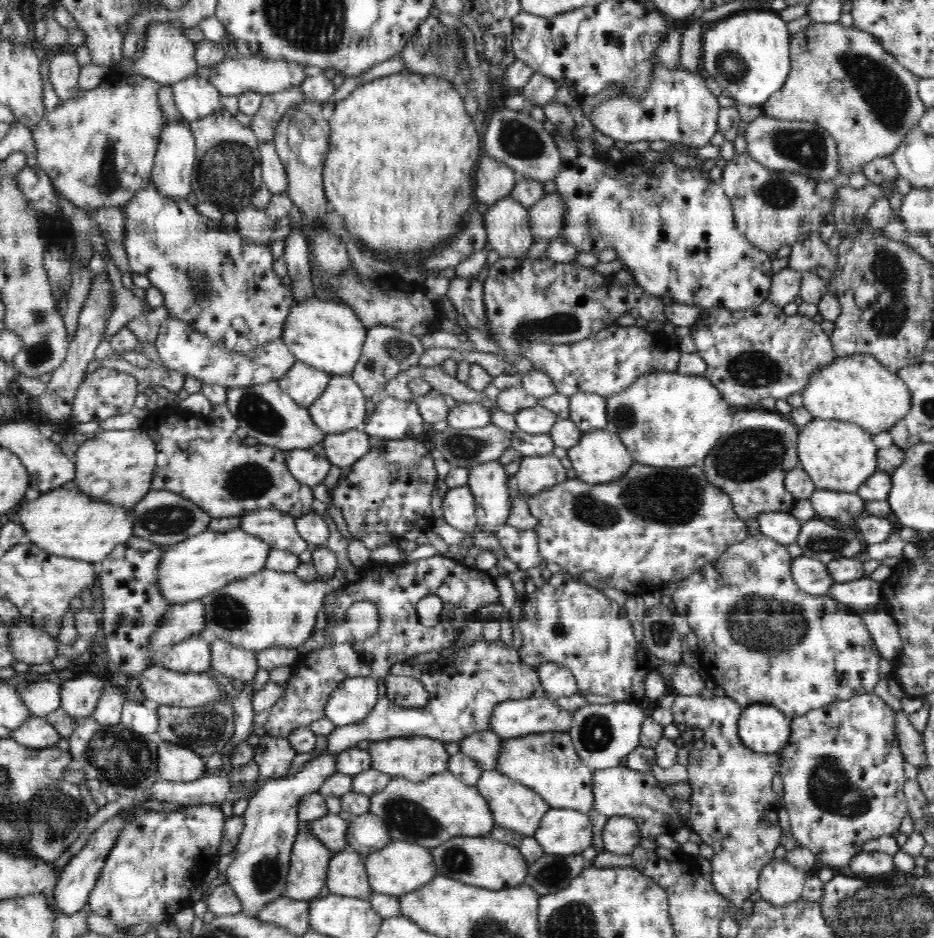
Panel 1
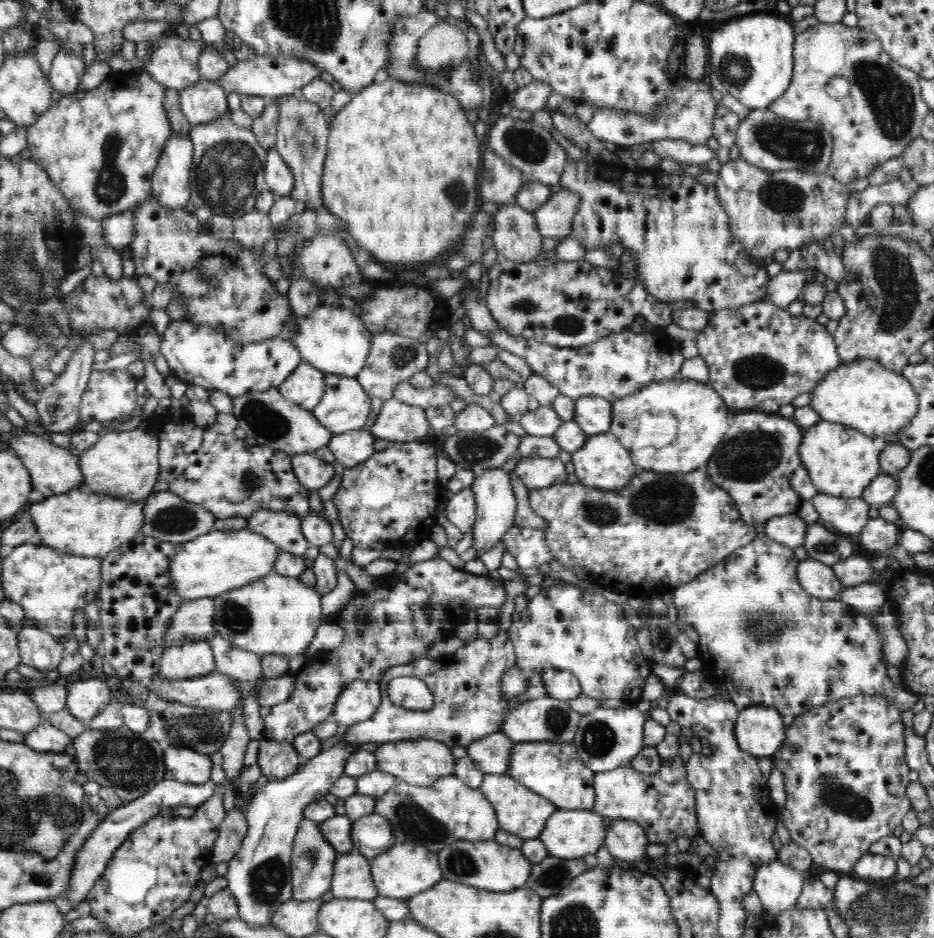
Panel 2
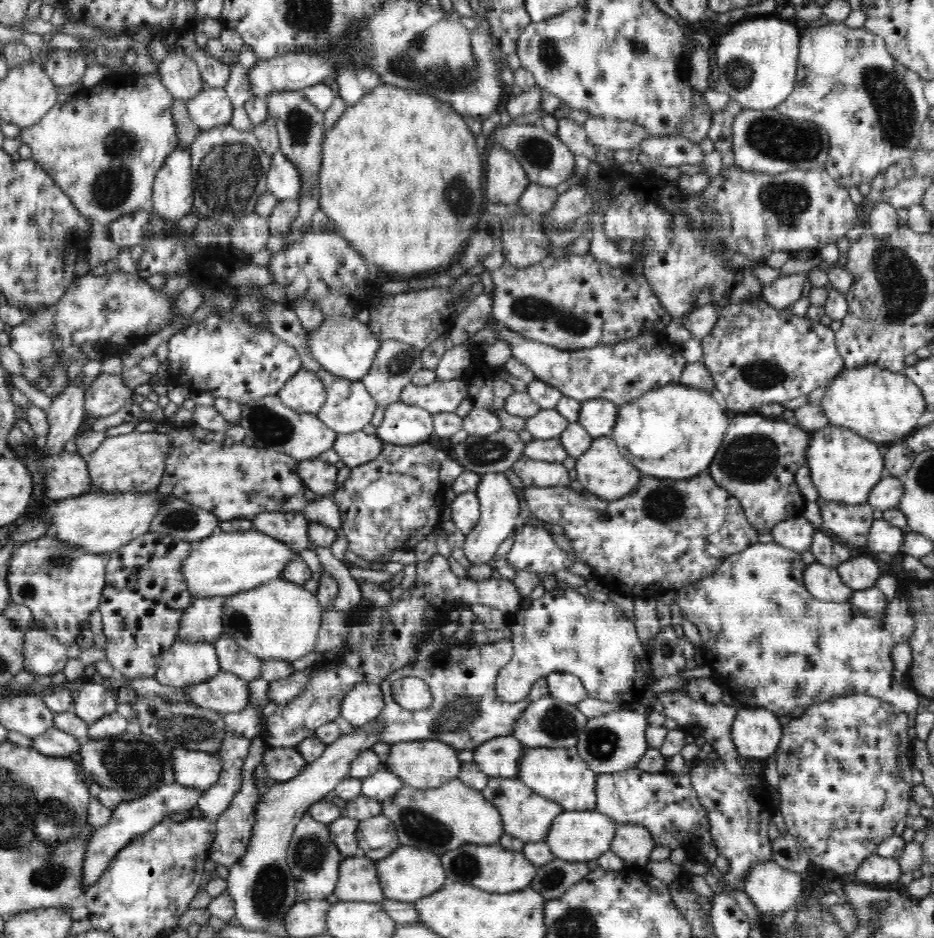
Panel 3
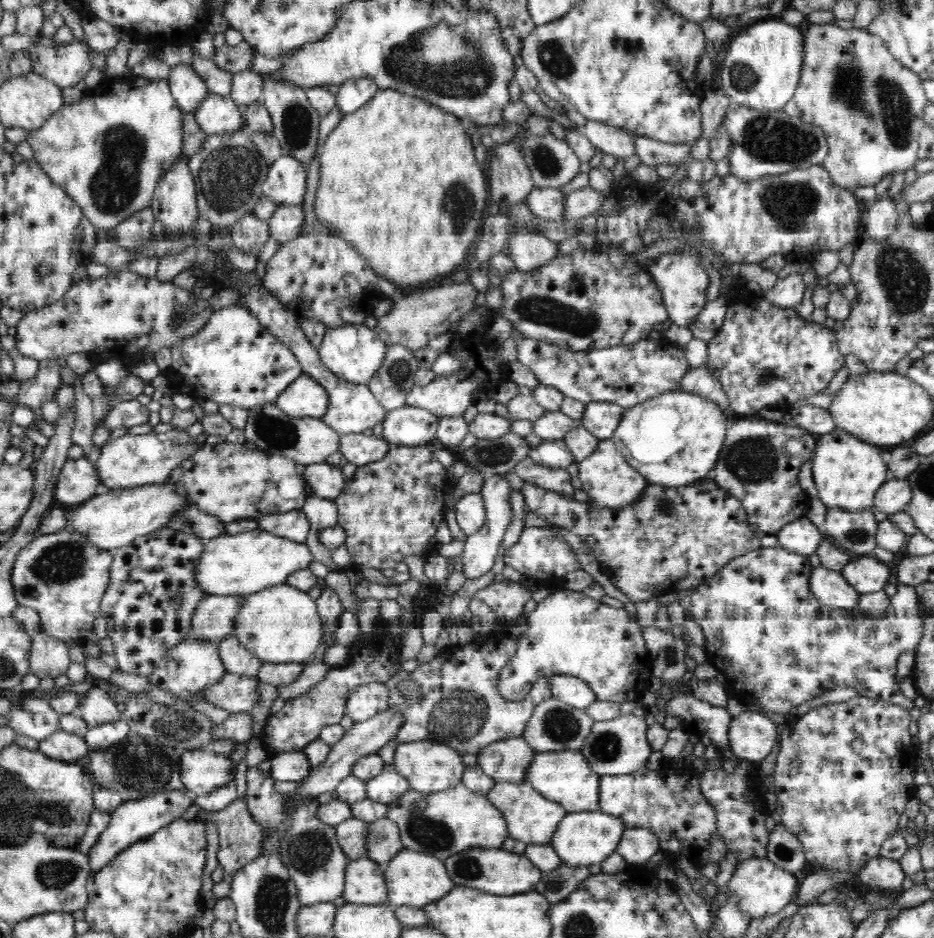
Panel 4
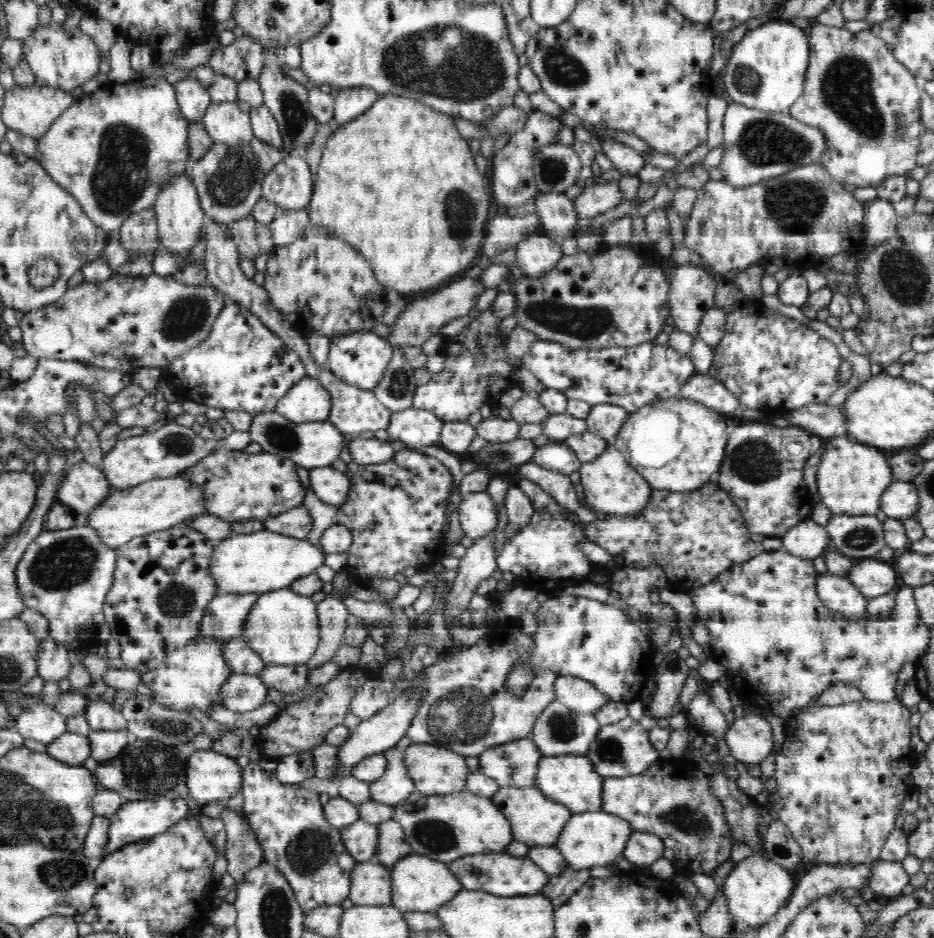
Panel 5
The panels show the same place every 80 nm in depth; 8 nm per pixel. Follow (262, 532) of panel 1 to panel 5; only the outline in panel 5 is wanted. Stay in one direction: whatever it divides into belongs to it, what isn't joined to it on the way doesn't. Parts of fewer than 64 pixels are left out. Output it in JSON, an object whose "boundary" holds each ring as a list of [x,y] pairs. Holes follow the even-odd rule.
{"boundary":[[[304,504],[279,514],[264,519],[263,526],[266,530],[279,533],[283,536],[296,537],[303,540],[312,530],[310,509]]]}

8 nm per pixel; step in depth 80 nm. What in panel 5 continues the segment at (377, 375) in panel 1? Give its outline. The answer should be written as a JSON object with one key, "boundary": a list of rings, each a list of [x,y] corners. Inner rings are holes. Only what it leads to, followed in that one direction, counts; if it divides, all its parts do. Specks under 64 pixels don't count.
{"boundary":[[[394,347],[383,377],[372,391],[376,399],[394,413],[413,408],[412,400],[417,390],[417,384],[413,381],[414,371],[415,368],[404,359],[404,353]]]}

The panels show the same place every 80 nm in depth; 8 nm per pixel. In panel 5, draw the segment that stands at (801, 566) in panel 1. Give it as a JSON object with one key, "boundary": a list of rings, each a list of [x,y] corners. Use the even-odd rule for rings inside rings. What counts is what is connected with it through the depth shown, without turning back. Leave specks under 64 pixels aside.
{"boundary":[[[826,572],[819,574],[817,580],[817,593],[828,608],[848,622],[863,622],[868,618],[866,614],[868,598],[846,576]]]}

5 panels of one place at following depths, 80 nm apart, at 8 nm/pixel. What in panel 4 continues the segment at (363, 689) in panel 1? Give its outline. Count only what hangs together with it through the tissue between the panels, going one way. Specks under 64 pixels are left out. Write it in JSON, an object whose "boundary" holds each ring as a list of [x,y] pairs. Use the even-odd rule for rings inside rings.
{"boundary":[[[372,682],[359,686],[348,697],[345,715],[355,723],[368,720],[378,712],[388,709],[390,700],[384,682]]]}

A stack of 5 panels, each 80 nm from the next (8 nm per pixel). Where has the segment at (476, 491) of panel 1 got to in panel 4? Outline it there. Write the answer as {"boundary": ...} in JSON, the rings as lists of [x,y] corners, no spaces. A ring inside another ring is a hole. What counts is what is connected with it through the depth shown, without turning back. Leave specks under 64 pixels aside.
{"boundary":[[[496,475],[491,477],[485,477],[485,481],[478,494],[480,500],[484,503],[486,520],[480,532],[472,534],[464,542],[464,550],[461,554],[463,561],[463,573],[467,577],[466,580],[476,578],[485,572],[490,571],[496,556],[498,556],[498,550],[500,550],[500,544],[504,541],[507,526],[510,526],[510,520],[512,520],[512,507],[510,507],[510,492],[512,489],[508,485],[508,480],[503,475]]]}

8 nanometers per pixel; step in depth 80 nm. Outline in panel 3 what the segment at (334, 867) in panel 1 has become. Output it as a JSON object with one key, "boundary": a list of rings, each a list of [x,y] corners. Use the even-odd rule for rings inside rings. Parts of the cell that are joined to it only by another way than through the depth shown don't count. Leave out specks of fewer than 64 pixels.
{"boundary":[[[361,853],[343,857],[335,894],[340,901],[382,903],[385,898],[379,866]]]}

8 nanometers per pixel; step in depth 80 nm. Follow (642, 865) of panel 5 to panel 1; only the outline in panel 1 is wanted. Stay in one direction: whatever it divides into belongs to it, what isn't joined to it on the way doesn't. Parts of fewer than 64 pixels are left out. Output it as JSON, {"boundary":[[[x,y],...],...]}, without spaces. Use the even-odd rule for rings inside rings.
{"boundary":[[[624,816],[606,819],[602,831],[606,851],[614,854],[630,854],[640,844],[642,838],[637,822]]]}

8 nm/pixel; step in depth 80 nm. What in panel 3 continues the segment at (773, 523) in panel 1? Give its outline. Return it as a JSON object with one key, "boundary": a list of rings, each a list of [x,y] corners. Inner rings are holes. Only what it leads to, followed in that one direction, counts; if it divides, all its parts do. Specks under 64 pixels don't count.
{"boundary":[[[800,516],[777,522],[770,533],[777,544],[802,553],[809,550],[817,530],[804,516]]]}

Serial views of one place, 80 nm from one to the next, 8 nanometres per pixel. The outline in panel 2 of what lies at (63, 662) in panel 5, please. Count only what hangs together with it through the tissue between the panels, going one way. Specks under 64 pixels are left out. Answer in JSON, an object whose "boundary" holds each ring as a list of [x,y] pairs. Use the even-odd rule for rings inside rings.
{"boundary":[[[31,623],[20,628],[18,647],[22,664],[41,672],[55,670],[65,655],[64,647],[57,637]]]}

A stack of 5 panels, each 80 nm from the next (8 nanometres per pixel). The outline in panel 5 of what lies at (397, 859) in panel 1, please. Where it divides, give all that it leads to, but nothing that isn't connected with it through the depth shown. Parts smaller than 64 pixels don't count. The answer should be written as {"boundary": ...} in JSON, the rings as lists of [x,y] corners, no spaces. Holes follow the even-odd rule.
{"boundary":[[[408,855],[391,867],[391,904],[405,912],[434,913],[443,908],[464,890],[462,884],[451,872],[447,863],[432,860],[427,856]]]}

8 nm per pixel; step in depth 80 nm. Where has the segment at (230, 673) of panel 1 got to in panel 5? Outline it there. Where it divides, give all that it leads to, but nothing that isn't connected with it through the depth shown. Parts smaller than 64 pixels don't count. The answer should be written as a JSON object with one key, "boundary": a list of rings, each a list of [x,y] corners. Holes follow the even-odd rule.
{"boundary":[[[241,636],[226,640],[224,657],[234,673],[258,675],[268,664]]]}

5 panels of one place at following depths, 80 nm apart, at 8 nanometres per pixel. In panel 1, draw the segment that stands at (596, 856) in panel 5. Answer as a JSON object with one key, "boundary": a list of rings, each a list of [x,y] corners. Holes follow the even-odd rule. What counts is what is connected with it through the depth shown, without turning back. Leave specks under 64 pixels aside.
{"boundary":[[[551,808],[543,817],[539,830],[533,836],[543,848],[545,854],[578,854],[592,846],[592,829],[588,814],[573,809]]]}

